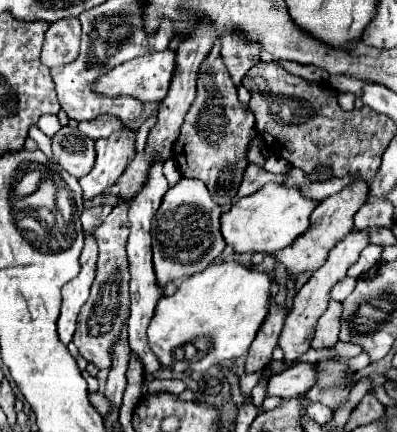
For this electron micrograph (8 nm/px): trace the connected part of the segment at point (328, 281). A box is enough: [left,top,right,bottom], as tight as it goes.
[279,230,369,364]

